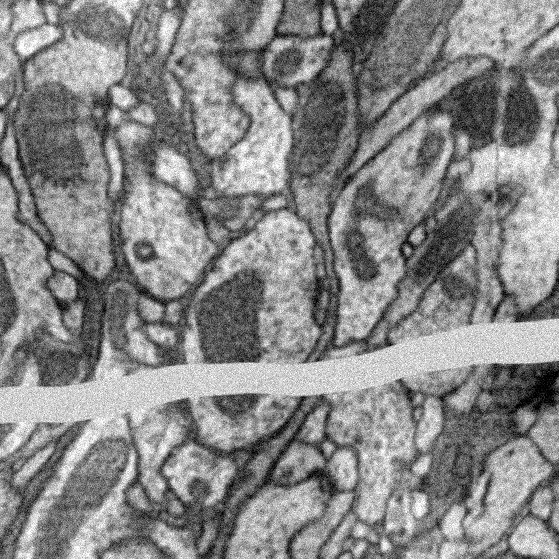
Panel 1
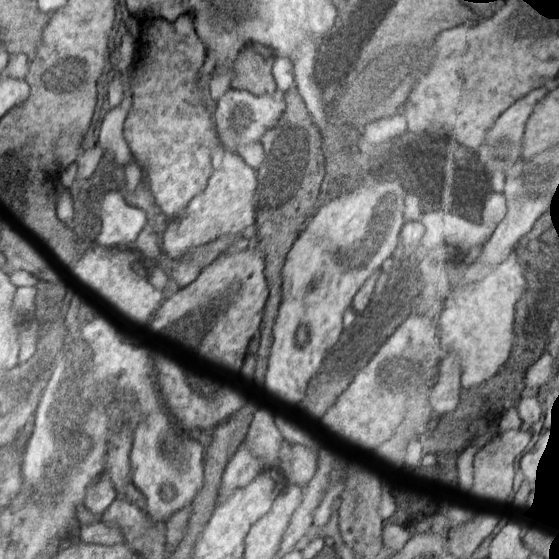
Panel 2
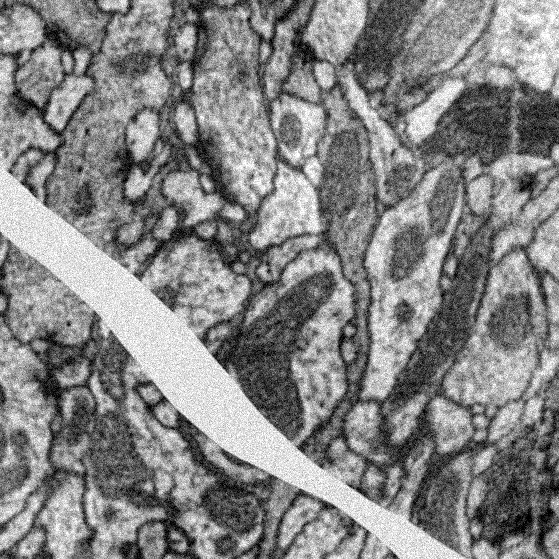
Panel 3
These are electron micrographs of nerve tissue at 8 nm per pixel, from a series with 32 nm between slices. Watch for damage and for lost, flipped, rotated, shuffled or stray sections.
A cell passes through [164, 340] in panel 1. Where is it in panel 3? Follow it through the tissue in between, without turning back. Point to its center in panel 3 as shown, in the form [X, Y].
[168, 415]

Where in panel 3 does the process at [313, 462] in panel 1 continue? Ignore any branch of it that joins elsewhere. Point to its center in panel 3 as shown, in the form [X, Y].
[305, 509]

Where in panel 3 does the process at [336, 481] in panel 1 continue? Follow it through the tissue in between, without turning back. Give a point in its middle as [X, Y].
[394, 473]

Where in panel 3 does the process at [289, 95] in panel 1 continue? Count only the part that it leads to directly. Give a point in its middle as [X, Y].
[314, 172]

